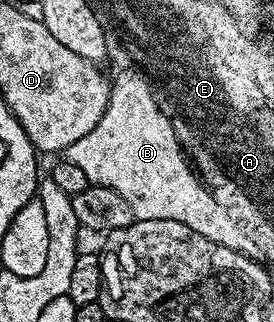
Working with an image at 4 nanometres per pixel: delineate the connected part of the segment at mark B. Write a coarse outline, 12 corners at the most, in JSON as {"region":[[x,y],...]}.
{"region":[[112,77],[101,122],[66,150],[139,220],[181,222],[253,256],[199,179],[154,87]]}

